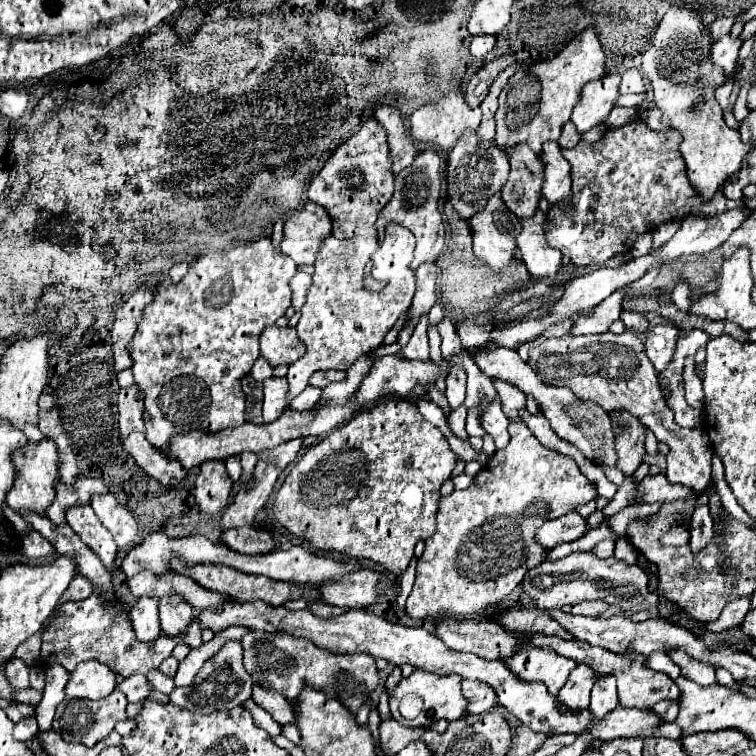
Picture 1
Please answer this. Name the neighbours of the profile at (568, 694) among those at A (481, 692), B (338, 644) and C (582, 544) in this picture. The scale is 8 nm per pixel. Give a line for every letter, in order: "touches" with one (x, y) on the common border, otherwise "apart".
A: apart
B: touches (568, 711)
C: apart

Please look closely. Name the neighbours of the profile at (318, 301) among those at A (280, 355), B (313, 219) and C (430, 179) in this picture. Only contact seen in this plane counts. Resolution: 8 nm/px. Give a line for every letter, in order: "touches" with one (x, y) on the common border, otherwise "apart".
A: touches (303, 343)
B: touches (331, 225)
C: touches (383, 208)

